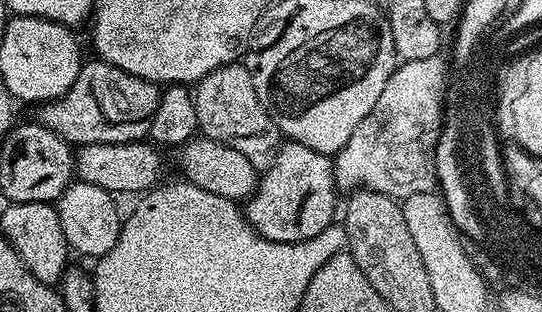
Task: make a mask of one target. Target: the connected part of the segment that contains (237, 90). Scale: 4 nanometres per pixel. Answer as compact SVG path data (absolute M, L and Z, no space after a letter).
M240 62L229 63L207 73L207 77L195 84L191 94L197 126L204 138L214 139L243 153L243 157L247 157L247 161L251 161L255 168L264 169L272 163L279 146L279 132L263 109L245 66Z

